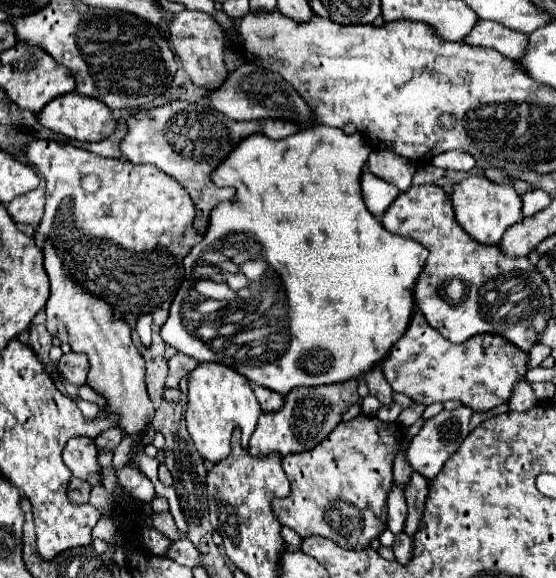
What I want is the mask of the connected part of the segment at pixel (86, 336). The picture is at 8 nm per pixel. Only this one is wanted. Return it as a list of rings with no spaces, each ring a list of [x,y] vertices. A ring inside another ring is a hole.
[[[49,241],[45,243],[45,269],[53,287],[45,305],[49,333],[59,337],[61,343],[69,343],[75,353],[85,353],[89,357],[91,369],[87,385],[107,397],[107,411],[117,411],[121,415],[119,427],[123,427],[127,435],[141,433],[153,419],[153,404],[147,397],[143,381],[145,361],[131,341],[131,327],[121,319],[113,321],[113,311],[105,301],[99,301],[71,281],[55,253],[55,247]]]

